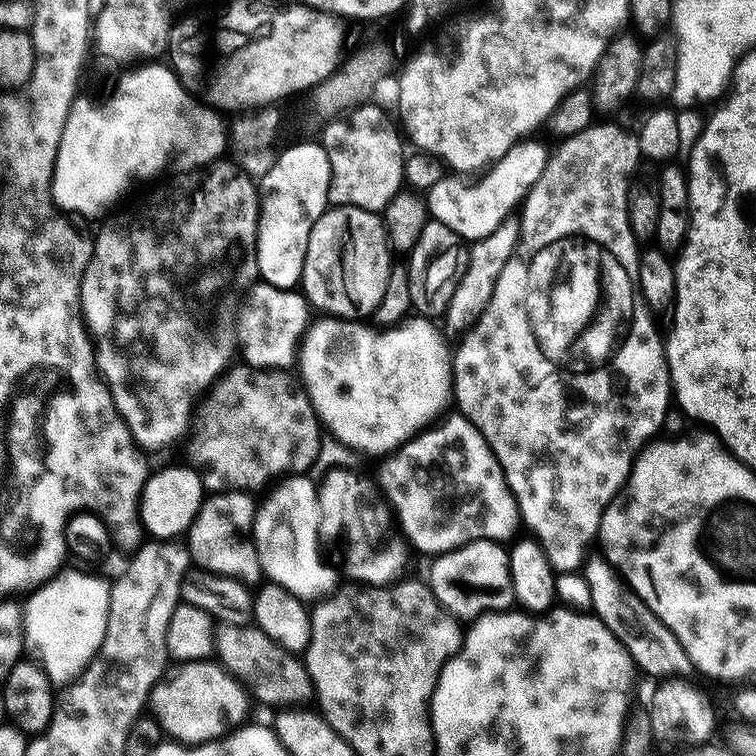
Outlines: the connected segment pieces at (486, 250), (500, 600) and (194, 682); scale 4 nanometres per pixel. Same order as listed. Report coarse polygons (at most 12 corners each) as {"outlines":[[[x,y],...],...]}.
{"outlines":[[[520,221],[471,241],[466,274],[443,327],[463,334],[478,322],[510,262]],[[474,540],[437,555],[426,576],[464,622],[511,609],[503,543]],[[211,659],[165,671],[147,707],[184,746],[243,725],[250,696]]]}

